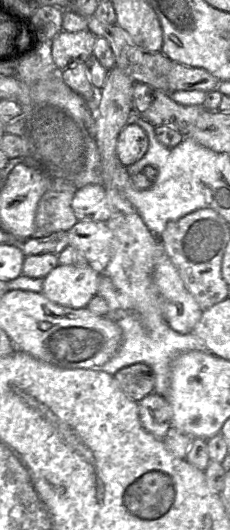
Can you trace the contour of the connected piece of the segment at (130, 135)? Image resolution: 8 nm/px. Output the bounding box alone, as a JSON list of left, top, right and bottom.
[117,123,148,167]

